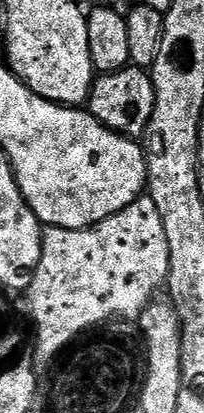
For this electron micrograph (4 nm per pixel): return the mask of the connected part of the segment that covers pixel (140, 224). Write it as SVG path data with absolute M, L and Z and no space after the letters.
M142 197L134 201L131 205L127 205L127 209L123 209L119 213L115 213L111 217L107 217L101 223L96 223L94 227L84 227L83 229L63 229L62 227L44 228L41 244L43 245L43 253L39 265L32 272L31 282L27 288L29 294L29 305L33 313L33 321L37 325L37 347L35 343L35 359L38 364L49 363L76 335L84 333L88 327L97 327L100 323L105 323L108 319L113 319L118 315L121 319L136 320L141 314L141 310L149 303L154 302L157 290L166 286L169 277L169 250L167 249L167 233L163 229L163 217L159 217L159 209L155 205L155 201L151 201L148 197Z

